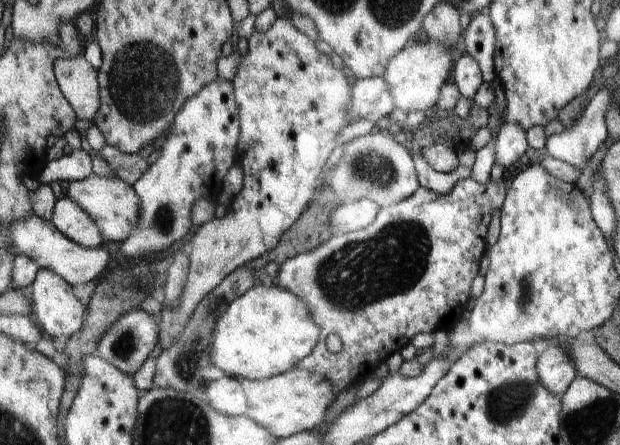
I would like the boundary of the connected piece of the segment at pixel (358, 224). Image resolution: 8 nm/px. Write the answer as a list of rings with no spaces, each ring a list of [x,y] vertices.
[[[370,199],[348,202],[331,215],[331,227],[336,228],[338,234],[362,230],[373,223],[380,209],[379,204]]]

